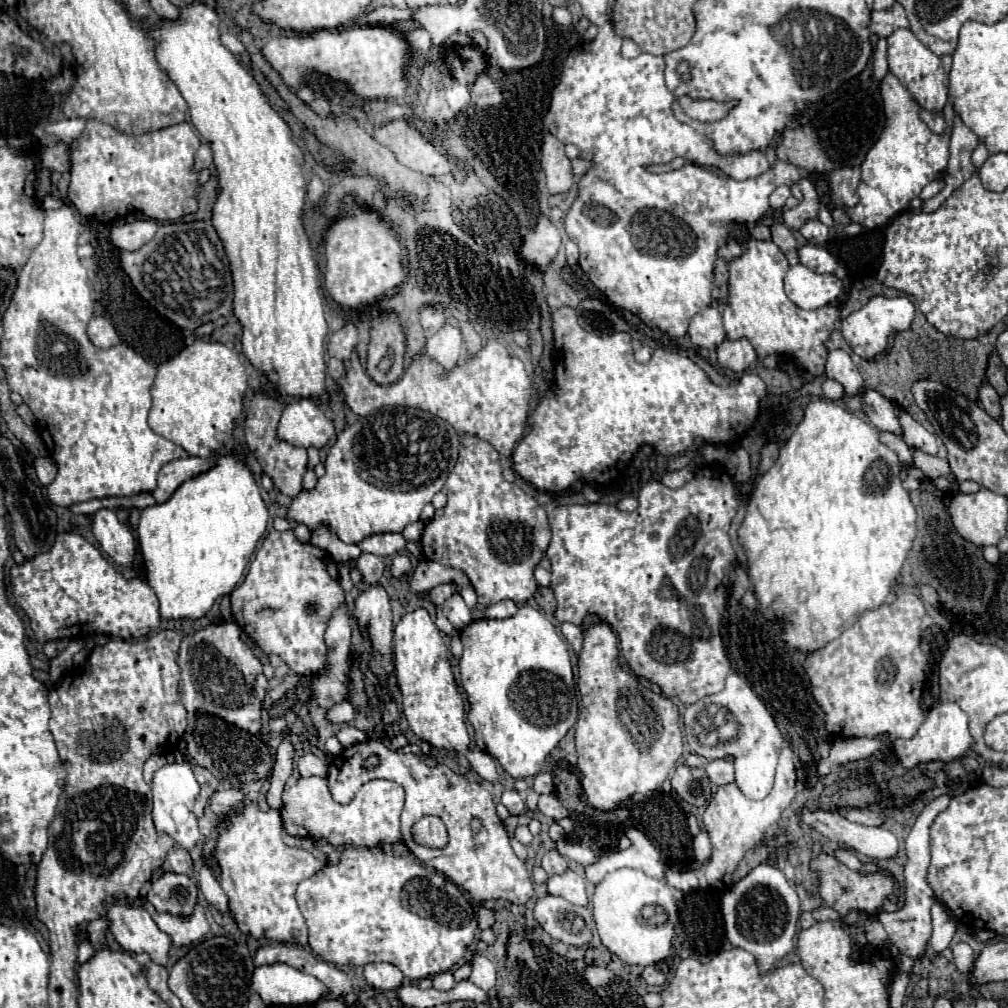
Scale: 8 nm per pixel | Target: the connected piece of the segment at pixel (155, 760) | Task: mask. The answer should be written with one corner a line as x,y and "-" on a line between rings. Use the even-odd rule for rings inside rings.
150,756
148,760
146,760
146,764
144,764
144,780
150,784
152,782
152,774
158,770
158,768
162,768
166,764
166,758
164,756

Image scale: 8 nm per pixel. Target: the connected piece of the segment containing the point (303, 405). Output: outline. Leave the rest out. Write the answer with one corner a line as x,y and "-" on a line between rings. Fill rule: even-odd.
310,398
290,402
278,424
278,438
294,446
322,448
334,436
334,422

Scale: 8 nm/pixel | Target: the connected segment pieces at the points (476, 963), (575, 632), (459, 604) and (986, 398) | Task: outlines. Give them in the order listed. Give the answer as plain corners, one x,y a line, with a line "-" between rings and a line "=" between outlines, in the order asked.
476,954
470,958
472,962
472,974
470,980
480,986
482,990
490,990
496,984
496,968
494,964
484,956
484,954
=
562,622
562,624
560,624
560,630
562,630
562,634
566,636
566,640
572,644
574,652
578,654
578,652
580,652
580,648
582,648
582,632
580,632
580,628
578,628
576,624
=
454,594
452,598
448,598
448,600
442,604
442,614
448,618
448,622
450,622
456,630
462,630
462,628
466,628
466,626
472,622
472,612
470,612
470,608
464,604
464,600
462,600
460,594
=
982,382
982,386
978,388
978,402
982,404
982,408
992,416
992,418
1000,418
1002,410
1000,410
1000,396
996,394
996,390
988,384

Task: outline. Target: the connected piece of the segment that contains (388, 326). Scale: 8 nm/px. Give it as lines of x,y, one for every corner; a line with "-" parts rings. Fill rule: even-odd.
382,314
372,322
372,342
368,346
368,376
372,376
378,384
392,384
402,376
404,368
404,334
394,314
-
392,352
394,364
388,372
380,372
380,360

